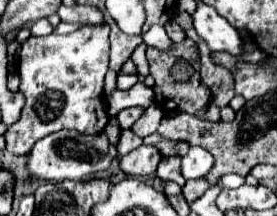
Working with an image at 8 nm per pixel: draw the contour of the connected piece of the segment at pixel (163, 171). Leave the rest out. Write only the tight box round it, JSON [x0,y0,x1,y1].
[156,156,184,186]

